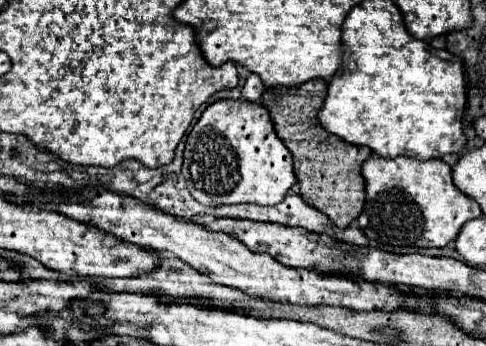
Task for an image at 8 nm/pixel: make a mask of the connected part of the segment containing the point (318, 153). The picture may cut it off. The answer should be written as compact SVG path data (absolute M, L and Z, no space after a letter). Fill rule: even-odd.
M314 79L296 87L268 87L262 95L262 105L268 107L278 137L292 151L294 173L302 199L328 215L336 227L346 229L364 207L366 185L362 163L372 155L372 149L346 143L320 125L318 111L324 105L326 91L328 83L324 79Z

